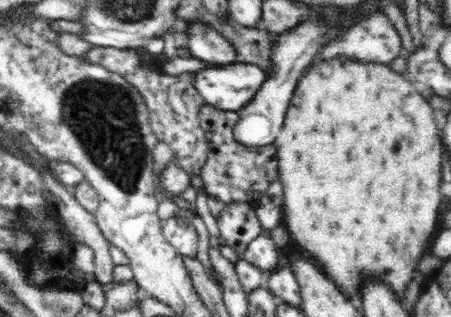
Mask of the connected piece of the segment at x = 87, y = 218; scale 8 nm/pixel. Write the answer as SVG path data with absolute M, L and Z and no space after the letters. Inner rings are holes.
M38 169L37 171L39 171L39 175L41 175L41 179L43 179L43 189L45 189L43 194L45 194L47 202L55 205L57 212L59 212L61 218L63 218L64 231L72 240L86 244L89 248L93 249L94 265L96 266L94 275L96 276L96 280L102 284L105 282L111 282L114 277L113 268L116 264L113 262L109 252L109 242L102 235L101 229L96 223L96 216L94 213L87 212L87 210L85 210L75 198L72 189L67 188L60 183L53 174L43 169Z

